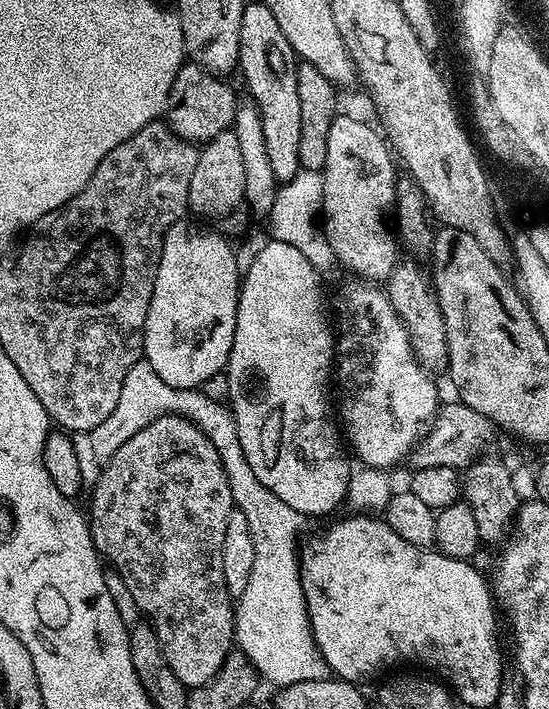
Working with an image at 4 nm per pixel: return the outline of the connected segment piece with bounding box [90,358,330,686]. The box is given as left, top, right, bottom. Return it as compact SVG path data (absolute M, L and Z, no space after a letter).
M142 358L130 366L130 374L126 374L122 382L122 394L118 394L118 406L114 406L110 418L106 418L102 426L94 426L90 434L94 455L107 462L118 446L126 442L126 438L134 438L142 426L150 426L150 422L159 416L169 414L185 416L199 426L210 442L214 442L214 450L218 450L218 458L222 458L222 466L230 482L233 505L246 514L250 538L254 538L254 567L250 570L250 582L246 582L246 590L242 590L235 605L235 647L246 654L248 661L267 683L269 680L275 686L329 679L330 669L318 650L312 626L308 623L308 603L300 581L298 545L302 540L300 531L306 524L305 517L258 482L250 462L246 462L246 450L242 450L242 442L238 438L236 418L227 403L219 404L204 390L175 388L162 382L162 378L154 374L154 366Z

